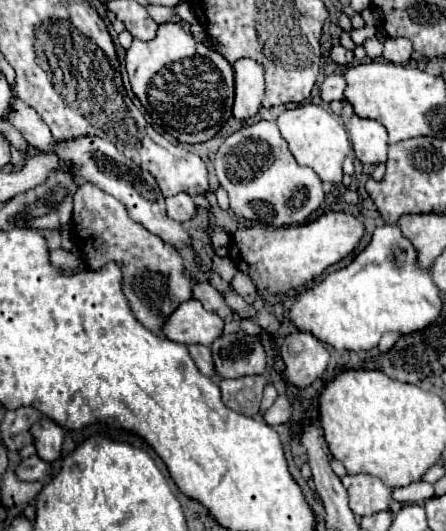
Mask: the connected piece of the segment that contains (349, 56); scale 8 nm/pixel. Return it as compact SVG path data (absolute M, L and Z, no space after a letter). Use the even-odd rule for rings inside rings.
M335 45L335 47L331 49L331 59L333 59L337 65L341 65L341 67L351 65L351 63L353 63L353 51L349 51L349 49L341 47L341 45Z

